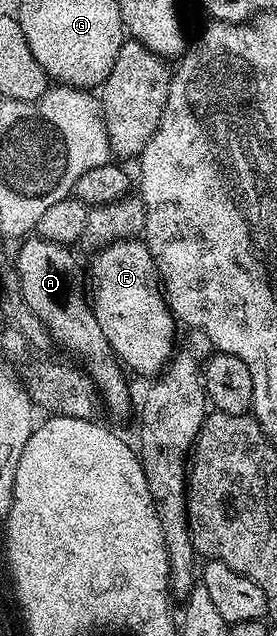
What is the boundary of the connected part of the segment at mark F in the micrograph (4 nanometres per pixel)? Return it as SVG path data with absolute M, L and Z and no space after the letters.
M140 237L124 238L118 242L109 242L94 254L97 255L94 256L89 270L87 266L87 290L91 295L95 320L99 320L103 336L107 336L107 344L130 371L133 369L137 374L150 374L150 376L160 374L165 368L165 363L175 353L175 345L173 346L175 319L168 302L163 297L157 265L153 262L149 247Z

